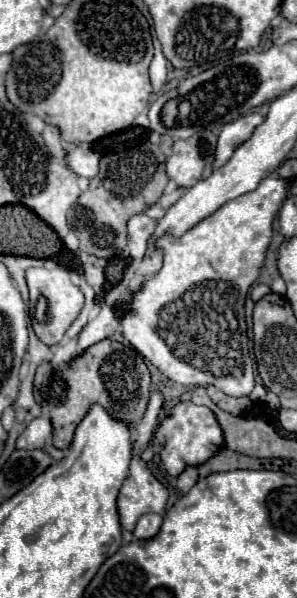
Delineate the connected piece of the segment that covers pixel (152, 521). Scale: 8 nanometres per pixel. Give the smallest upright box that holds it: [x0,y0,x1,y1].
[134,514,162,540]

